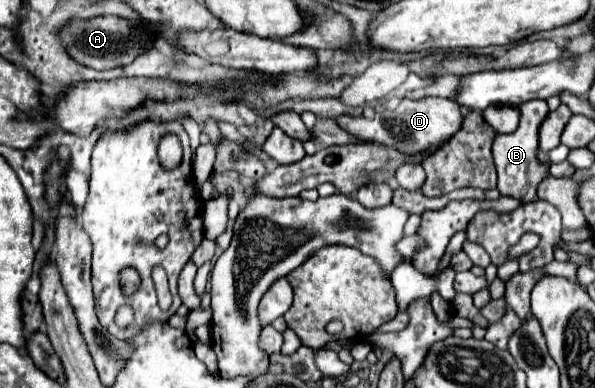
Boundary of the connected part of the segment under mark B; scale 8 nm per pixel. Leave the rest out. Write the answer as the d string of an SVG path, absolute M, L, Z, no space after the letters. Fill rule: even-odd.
M533 99L529 103L523 103L519 107L521 119L519 119L519 127L517 131L509 133L509 135L497 135L495 143L493 143L493 157L495 157L495 167L499 173L499 183L497 189L501 195L509 195L509 197L517 197L523 203L531 203L537 199L537 185L541 183L541 179L547 175L547 165L537 161L537 151L539 151L539 125L541 121L547 117L549 107L545 99Z

